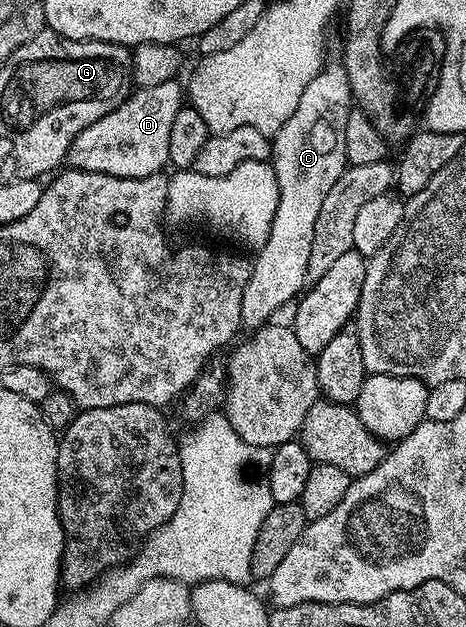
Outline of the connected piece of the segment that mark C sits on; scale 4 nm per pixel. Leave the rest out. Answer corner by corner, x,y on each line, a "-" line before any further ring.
340,60
326,61
321,71
307,84
299,108
291,112
287,124
271,138
271,165
279,180
279,204
271,232
251,262
247,288
243,288
241,325
246,331
266,325
275,308
296,299
306,289
307,259
315,236
315,219
327,192
344,172
347,116
355,109
347,68

